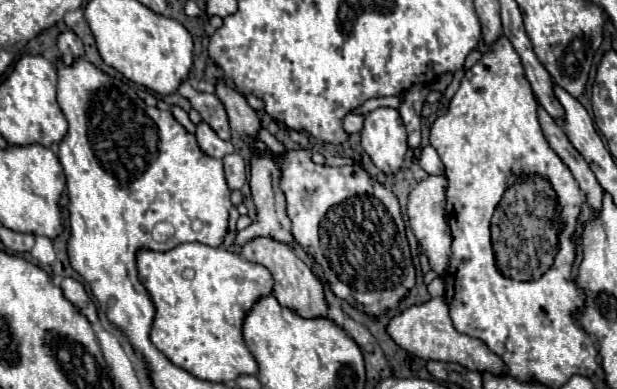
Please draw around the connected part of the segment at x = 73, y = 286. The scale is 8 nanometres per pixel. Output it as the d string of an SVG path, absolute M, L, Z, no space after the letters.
M63 278L61 290L63 290L65 298L67 298L69 302L73 302L73 304L87 316L89 322L95 322L95 320L97 320L97 310L95 310L95 306L93 306L91 298L87 296L87 292L85 292L85 288L83 288L81 282L77 282L77 280L73 280L73 278Z

